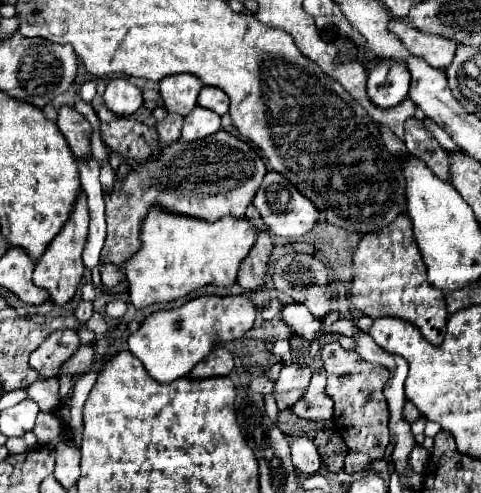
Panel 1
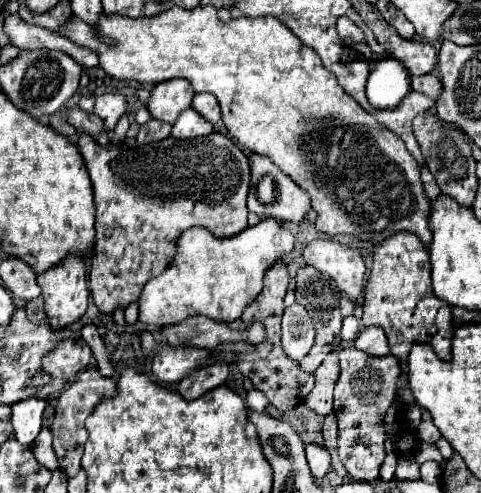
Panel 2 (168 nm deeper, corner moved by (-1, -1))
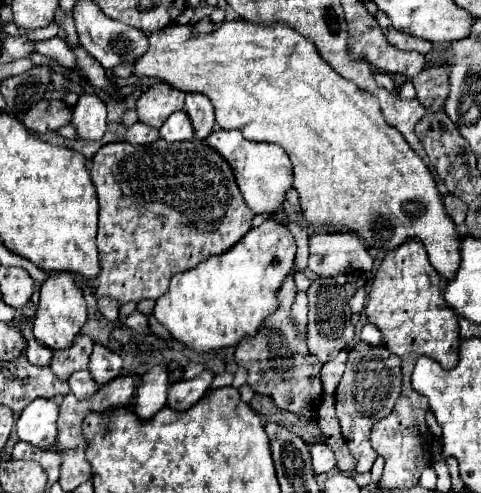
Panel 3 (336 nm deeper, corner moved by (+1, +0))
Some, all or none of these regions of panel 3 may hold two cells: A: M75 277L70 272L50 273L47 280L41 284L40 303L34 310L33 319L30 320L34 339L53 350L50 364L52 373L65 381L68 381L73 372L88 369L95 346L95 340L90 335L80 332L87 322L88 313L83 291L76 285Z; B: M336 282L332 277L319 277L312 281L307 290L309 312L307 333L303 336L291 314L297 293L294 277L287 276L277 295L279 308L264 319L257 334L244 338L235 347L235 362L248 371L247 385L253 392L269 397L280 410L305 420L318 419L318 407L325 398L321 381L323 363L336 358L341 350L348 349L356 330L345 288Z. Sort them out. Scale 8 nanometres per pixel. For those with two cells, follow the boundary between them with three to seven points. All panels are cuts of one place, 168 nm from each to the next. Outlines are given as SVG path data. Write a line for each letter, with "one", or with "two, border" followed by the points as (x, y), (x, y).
A: two, border (80, 332), (74, 338), (70, 347), (53, 351)
B: two, border (304, 336), (303, 338), (309, 351), (323, 362)

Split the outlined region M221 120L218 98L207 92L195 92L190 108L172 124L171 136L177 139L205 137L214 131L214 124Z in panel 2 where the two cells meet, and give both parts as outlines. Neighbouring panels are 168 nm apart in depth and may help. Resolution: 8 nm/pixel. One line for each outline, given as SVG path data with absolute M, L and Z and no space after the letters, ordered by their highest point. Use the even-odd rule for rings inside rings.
M195 92L191 106L210 123L216 124L221 120L221 107L215 95L207 92Z
M187 108L178 116L178 120L172 124L171 136L177 139L194 139L205 137L214 131L214 124L207 121L195 109Z

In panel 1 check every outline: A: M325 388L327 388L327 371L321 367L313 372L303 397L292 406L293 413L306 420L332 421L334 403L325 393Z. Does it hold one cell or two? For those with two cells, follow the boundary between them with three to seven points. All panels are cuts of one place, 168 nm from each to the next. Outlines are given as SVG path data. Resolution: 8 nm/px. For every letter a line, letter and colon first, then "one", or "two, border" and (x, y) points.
A: one

